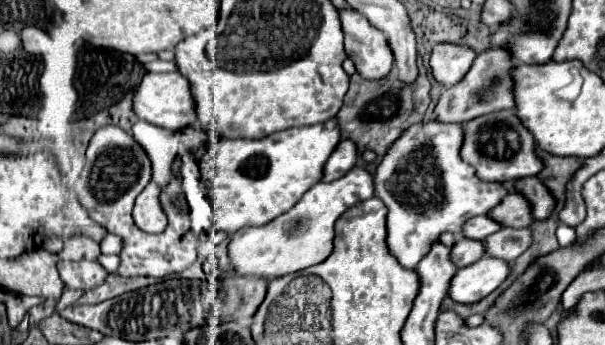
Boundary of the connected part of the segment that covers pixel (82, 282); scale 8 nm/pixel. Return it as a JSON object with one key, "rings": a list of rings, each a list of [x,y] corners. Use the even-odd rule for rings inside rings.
{"rings":[[[62,261],[57,264],[57,268],[64,287],[72,291],[92,289],[108,277],[108,271],[104,271],[96,261]]]}

